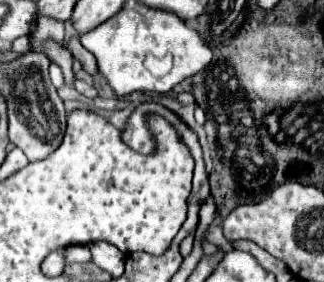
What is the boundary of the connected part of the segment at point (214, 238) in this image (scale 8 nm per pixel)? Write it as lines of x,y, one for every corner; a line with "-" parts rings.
216,210
214,213
216,216
216,220
212,222
212,226
210,226
210,230
208,230
208,234
206,234
206,241
212,242
216,244
218,248
222,248
222,252
230,252
230,250
234,250
234,246
222,236
222,230
220,230
220,226
222,226
222,222
218,222
218,211

